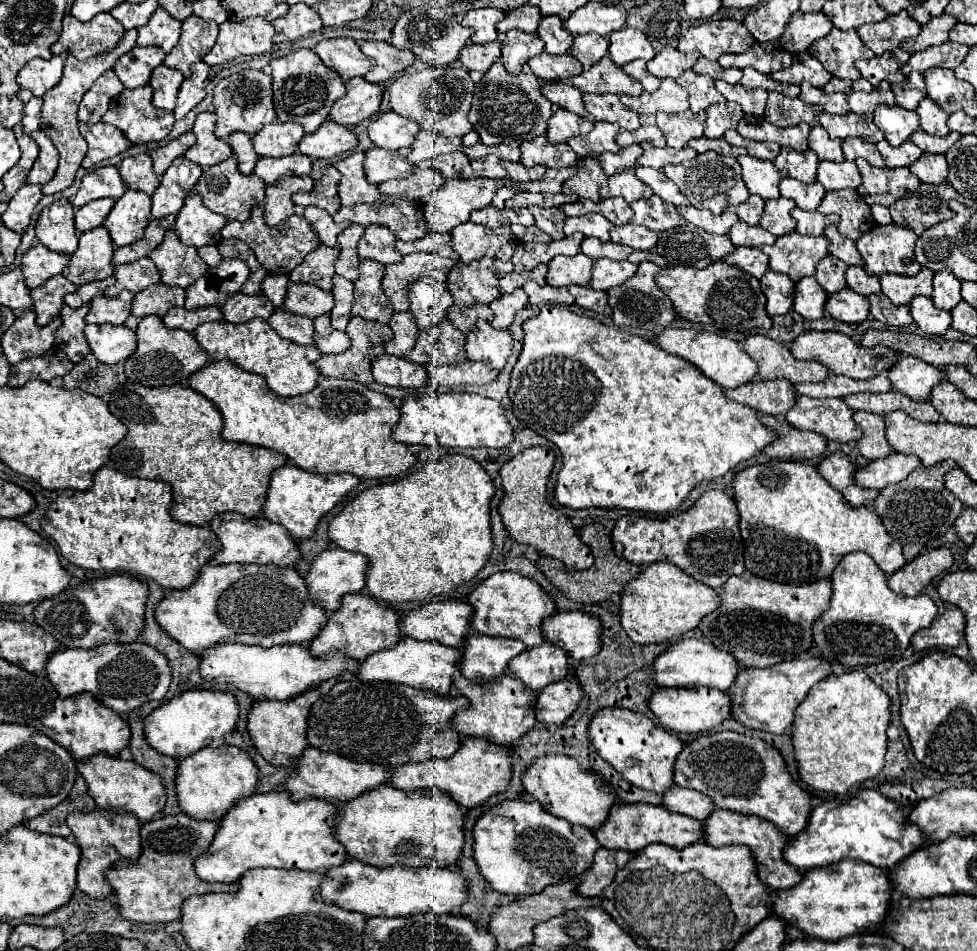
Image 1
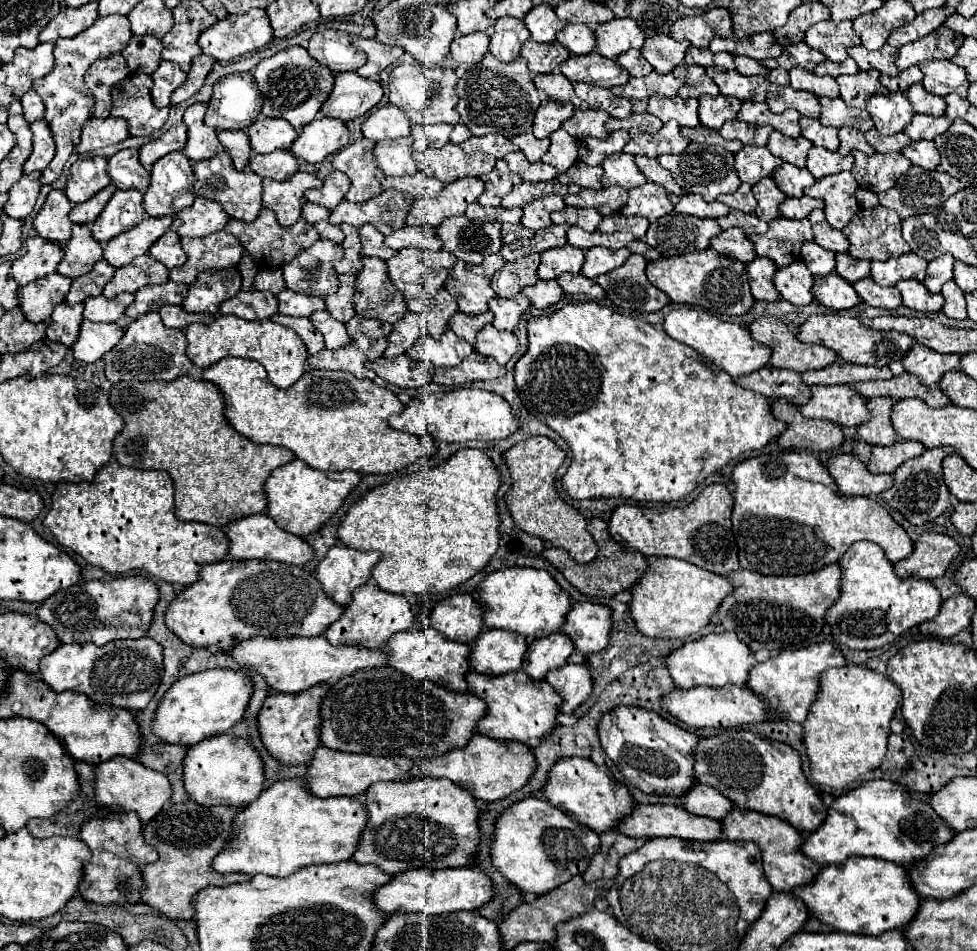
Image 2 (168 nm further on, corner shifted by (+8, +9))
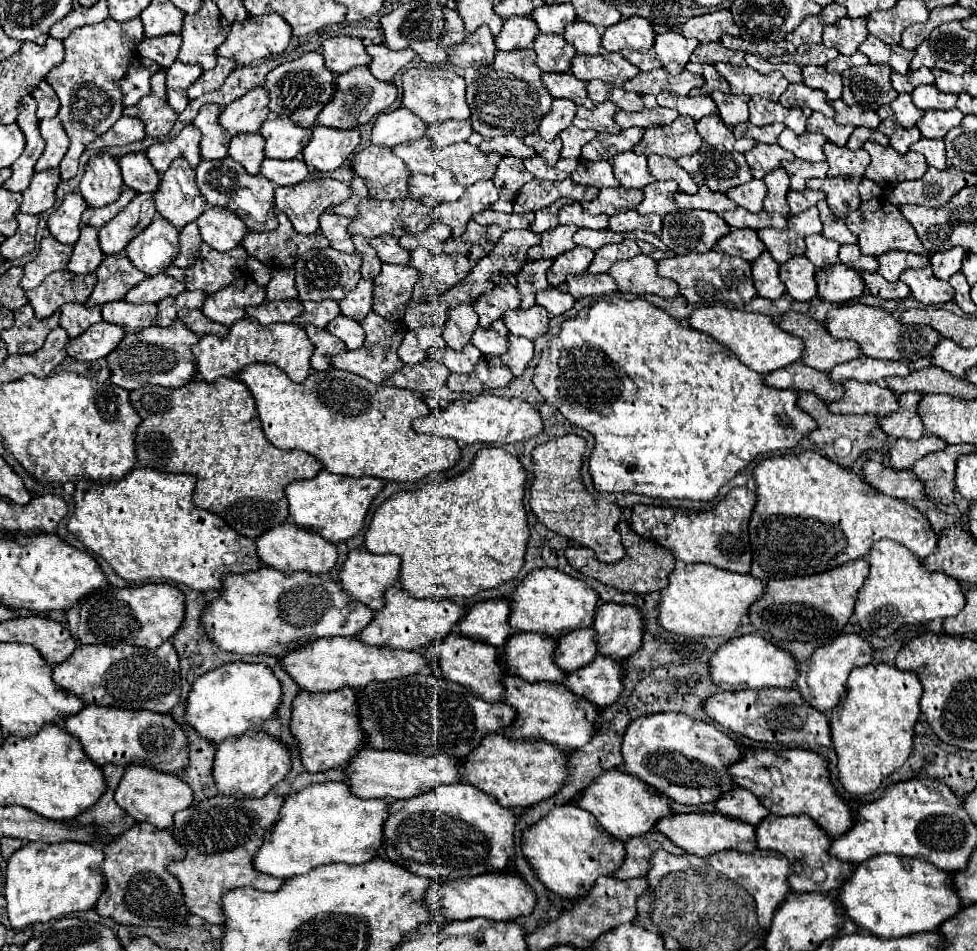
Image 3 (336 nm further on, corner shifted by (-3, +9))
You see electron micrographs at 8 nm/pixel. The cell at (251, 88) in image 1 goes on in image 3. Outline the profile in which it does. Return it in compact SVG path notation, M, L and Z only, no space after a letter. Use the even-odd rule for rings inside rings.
M257 85L255 89L249 89L243 97L235 99L231 105L227 105L221 111L219 123L231 133L257 133L261 129L261 123L269 115L269 93L263 85Z

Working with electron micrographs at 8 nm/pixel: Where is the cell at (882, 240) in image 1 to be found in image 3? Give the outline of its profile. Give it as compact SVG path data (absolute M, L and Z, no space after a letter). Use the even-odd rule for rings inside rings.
M879 197L873 201L863 201L857 211L853 211L845 217L845 223L859 237L859 247L865 255L879 257L887 251L911 251L911 253L927 255L927 249L917 239L915 229L909 225L909 221L903 217L903 213L893 203L889 203L885 197Z

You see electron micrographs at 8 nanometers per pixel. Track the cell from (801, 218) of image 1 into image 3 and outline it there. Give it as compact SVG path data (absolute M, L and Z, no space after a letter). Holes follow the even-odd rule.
M811 189L789 191L787 193L787 201L789 201L789 207L791 207L791 215L803 213L809 207L815 207L819 201L825 201L825 197L827 195L823 191L811 191Z

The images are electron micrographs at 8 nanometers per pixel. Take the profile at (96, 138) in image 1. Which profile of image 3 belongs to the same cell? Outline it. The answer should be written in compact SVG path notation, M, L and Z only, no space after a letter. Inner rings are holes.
M121 117L107 133L97 137L89 149L105 149L113 145L129 145L135 141L141 141L145 137L145 125L143 121L135 117Z

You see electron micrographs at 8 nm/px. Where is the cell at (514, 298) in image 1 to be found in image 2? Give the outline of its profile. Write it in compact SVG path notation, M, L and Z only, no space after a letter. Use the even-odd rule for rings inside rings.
M518 293L516 297L510 297L510 299L494 297L490 305L490 311L494 313L494 327L498 331L516 331L528 307L530 307L530 301L528 297L524 297L524 293Z

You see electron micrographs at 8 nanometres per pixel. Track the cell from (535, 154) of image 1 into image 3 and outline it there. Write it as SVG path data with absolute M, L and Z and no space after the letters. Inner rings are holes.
M529 135L523 141L527 145L531 145L537 151L537 155L541 155L547 161L547 165L555 165L557 163L559 153L561 153L561 139L559 137L555 137L553 141L545 141L539 135Z

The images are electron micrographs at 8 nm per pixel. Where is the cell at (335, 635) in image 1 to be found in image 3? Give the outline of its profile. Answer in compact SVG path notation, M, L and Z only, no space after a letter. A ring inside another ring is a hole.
M391 587L385 591L385 605L375 611L373 621L357 635L365 645L393 647L407 651L423 651L429 643L441 641L453 625L463 617L465 609L451 599L415 599L407 591Z

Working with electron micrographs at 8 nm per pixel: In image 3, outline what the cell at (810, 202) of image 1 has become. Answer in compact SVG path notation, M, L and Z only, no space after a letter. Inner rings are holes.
M795 159L791 163L783 161L781 167L787 171L793 191L803 191L807 179L811 177L827 177L827 163L807 163L803 159Z

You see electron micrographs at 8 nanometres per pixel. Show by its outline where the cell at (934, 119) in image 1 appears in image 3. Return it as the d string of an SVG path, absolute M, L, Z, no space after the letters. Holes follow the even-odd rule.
M919 85L913 93L913 103L919 109L939 109L939 111L949 111L955 107L957 95L949 95L949 93L941 93L935 85Z

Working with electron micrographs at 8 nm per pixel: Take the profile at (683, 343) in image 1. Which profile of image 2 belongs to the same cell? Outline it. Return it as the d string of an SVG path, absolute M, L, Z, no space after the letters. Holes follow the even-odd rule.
M680 307L680 309L670 311L664 319L664 331L670 337L674 337L676 341L682 341L682 343L690 345L692 349L696 349L704 359L718 365L726 373L730 373L734 379L740 377L740 375L748 375L752 371L758 371L758 369L766 367L770 357L772 357L772 349L758 343L758 341L754 341L748 327L738 325L738 323L722 321L722 319L702 311L702 309Z

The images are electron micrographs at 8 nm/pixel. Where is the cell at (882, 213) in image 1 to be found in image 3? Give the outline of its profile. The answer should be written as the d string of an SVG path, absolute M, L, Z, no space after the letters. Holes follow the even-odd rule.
M863 179L859 183L859 193L861 193L861 199L863 201L869 201L869 199L875 199L881 195L881 189L871 181L871 179Z

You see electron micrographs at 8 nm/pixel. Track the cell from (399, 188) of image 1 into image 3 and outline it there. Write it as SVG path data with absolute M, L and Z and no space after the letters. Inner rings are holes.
M437 169L433 175L411 175L409 197L429 207L437 207L441 203L457 201L463 197L463 185L459 185L445 169Z

